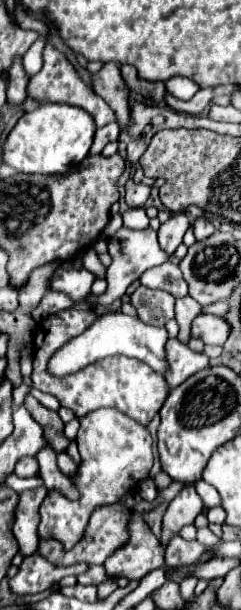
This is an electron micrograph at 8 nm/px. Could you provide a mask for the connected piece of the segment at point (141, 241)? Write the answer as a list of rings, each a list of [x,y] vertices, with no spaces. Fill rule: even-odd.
[[[120,229],[114,237],[110,237],[108,241],[108,253],[112,255],[112,265],[108,267],[108,289],[101,295],[93,295],[90,293],[83,300],[84,303],[90,305],[110,305],[114,299],[122,297],[128,289],[128,285],[136,279],[140,279],[140,275],[156,265],[162,265],[164,261],[168,261],[168,255],[160,249],[158,239],[156,239],[156,231],[152,229],[144,229],[144,231],[128,231],[128,229]]]

